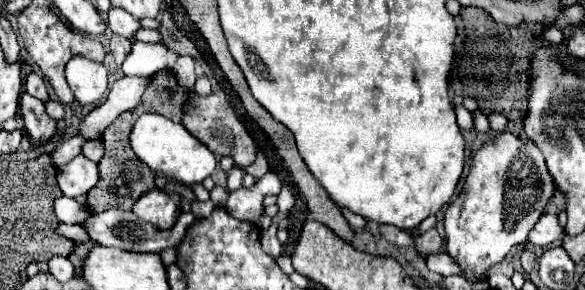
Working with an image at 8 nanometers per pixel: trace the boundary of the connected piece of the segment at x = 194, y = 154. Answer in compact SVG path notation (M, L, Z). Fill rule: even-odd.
M140 115L132 133L130 133L130 145L140 161L144 161L154 171L166 175L168 179L176 179L184 185L196 185L202 183L208 175L212 175L216 167L216 157L212 151L200 143L196 137L192 137L182 123L174 123L162 115Z

